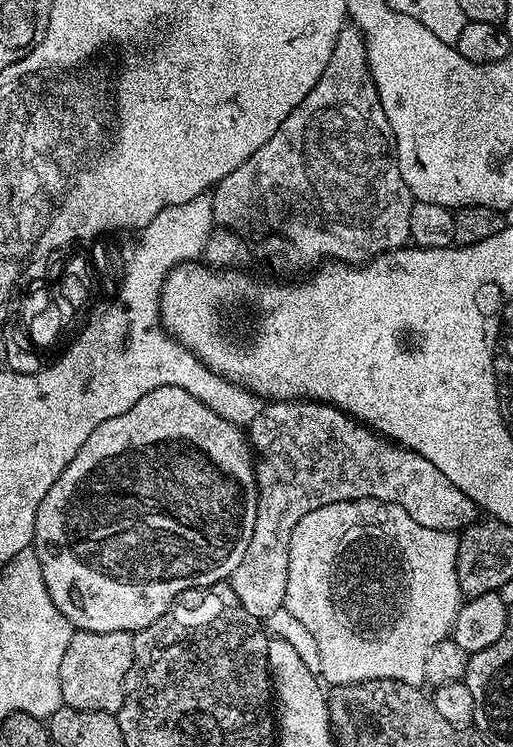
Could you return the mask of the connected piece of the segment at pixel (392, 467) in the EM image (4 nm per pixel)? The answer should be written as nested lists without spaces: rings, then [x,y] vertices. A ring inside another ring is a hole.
[[[277,400],[265,403],[258,418],[254,418],[254,422],[248,425],[246,435],[250,441],[251,451],[254,453],[256,469],[256,517],[254,518],[254,534],[250,534],[250,546],[246,546],[246,554],[242,554],[242,562],[238,562],[238,566],[234,566],[230,583],[234,594],[238,594],[238,602],[242,602],[242,606],[246,606],[246,611],[255,616],[266,618],[270,614],[274,614],[274,610],[283,608],[286,598],[286,578],[290,570],[290,538],[294,534],[294,526],[298,526],[298,522],[302,522],[302,518],[306,518],[306,514],[310,514],[322,506],[330,506],[347,500],[381,500],[387,504],[402,506],[402,510],[406,510],[406,514],[410,514],[410,518],[414,518],[414,522],[418,522],[418,526],[430,526],[430,530],[454,533],[459,533],[469,524],[476,523],[478,519],[476,503],[465,492],[458,490],[458,486],[454,486],[454,482],[450,482],[450,478],[446,478],[446,474],[442,474],[442,470],[438,470],[438,466],[434,466],[434,462],[422,458],[417,452],[410,451],[409,448],[401,448],[399,444],[377,434],[373,429],[349,416],[341,408],[335,408],[333,404],[322,404],[315,400]]]

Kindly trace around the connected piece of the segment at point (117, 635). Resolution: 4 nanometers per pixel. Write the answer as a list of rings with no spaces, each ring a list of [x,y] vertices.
[[[122,630],[109,632],[73,631],[70,646],[62,654],[62,666],[58,670],[64,704],[78,710],[98,710],[117,713],[124,701],[126,674],[134,662],[133,633]]]

